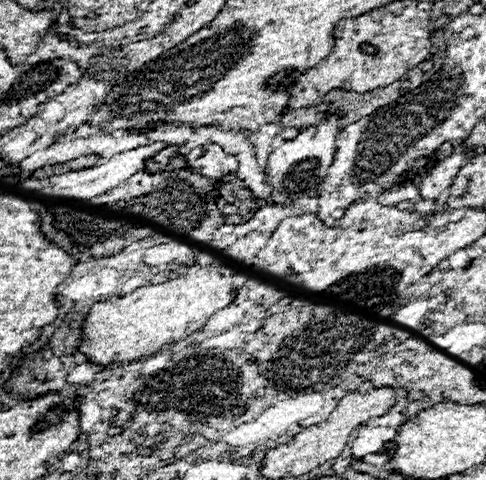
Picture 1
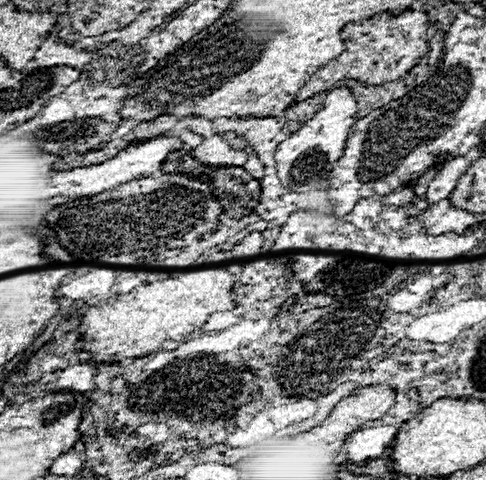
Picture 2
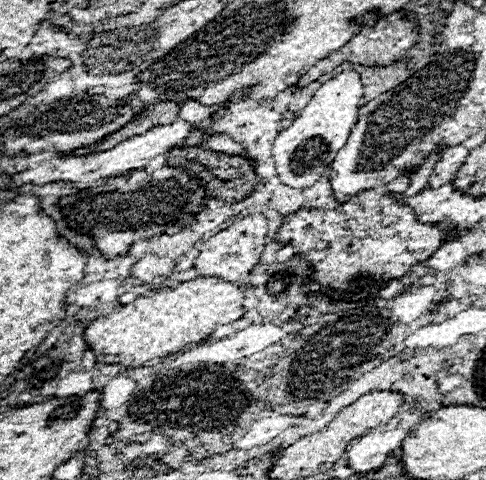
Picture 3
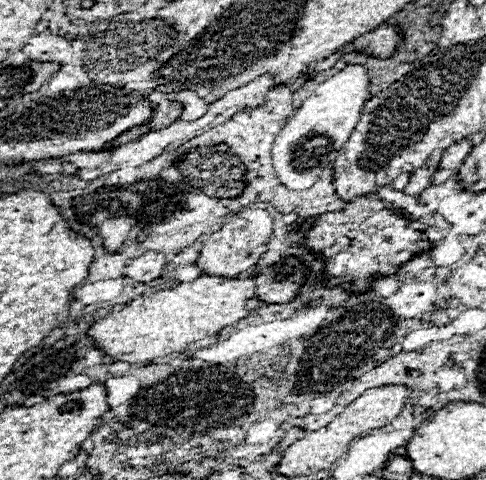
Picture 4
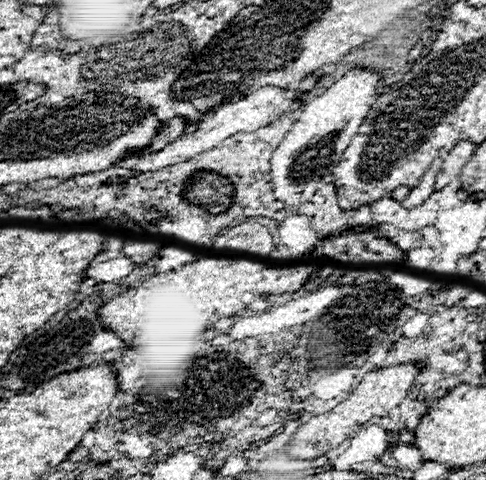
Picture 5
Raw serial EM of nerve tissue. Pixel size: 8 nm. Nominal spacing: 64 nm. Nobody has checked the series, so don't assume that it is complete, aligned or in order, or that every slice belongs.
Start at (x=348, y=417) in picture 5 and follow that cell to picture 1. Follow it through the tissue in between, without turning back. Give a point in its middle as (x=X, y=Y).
(x=316, y=445)

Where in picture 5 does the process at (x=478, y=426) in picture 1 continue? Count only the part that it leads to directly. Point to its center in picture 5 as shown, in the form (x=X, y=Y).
(x=470, y=425)

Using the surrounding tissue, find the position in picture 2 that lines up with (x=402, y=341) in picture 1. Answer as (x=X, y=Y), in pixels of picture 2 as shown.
(x=396, y=343)

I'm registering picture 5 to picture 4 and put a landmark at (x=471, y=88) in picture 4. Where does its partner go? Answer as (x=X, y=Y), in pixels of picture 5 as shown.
(x=470, y=95)

